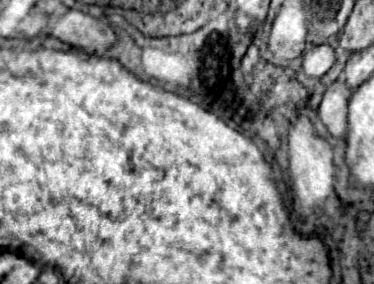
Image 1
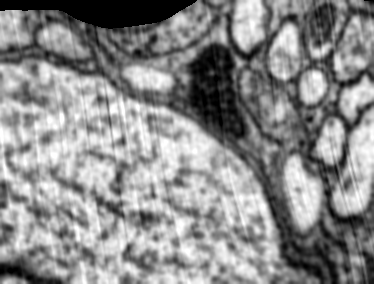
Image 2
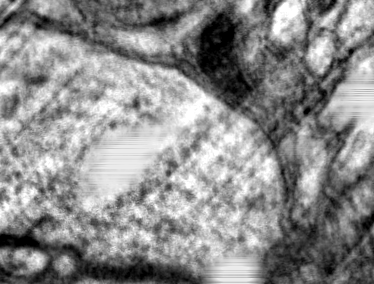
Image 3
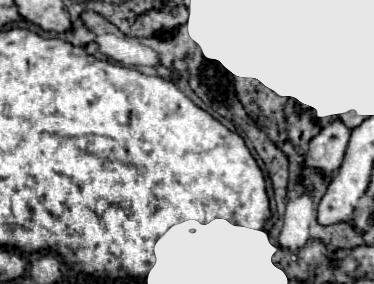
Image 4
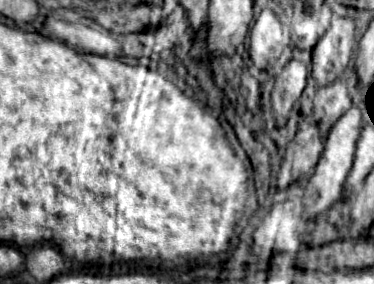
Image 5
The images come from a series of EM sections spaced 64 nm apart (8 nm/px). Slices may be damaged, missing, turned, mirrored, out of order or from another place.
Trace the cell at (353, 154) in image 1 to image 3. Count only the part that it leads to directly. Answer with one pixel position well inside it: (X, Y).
(362, 144)

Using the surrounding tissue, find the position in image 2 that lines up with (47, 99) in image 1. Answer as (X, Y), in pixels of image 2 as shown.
(48, 119)

